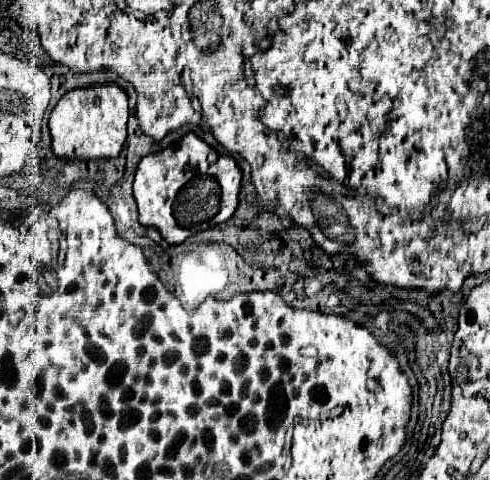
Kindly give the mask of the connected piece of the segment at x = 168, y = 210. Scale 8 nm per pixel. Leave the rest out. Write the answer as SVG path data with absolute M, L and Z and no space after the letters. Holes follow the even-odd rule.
M188 134L178 146L150 154L138 164L134 178L138 222L142 226L156 228L168 244L182 244L192 234L226 222L234 214L238 204L240 178L240 168L232 156L220 156L204 140ZM186 162L198 164L198 170L186 174Z

